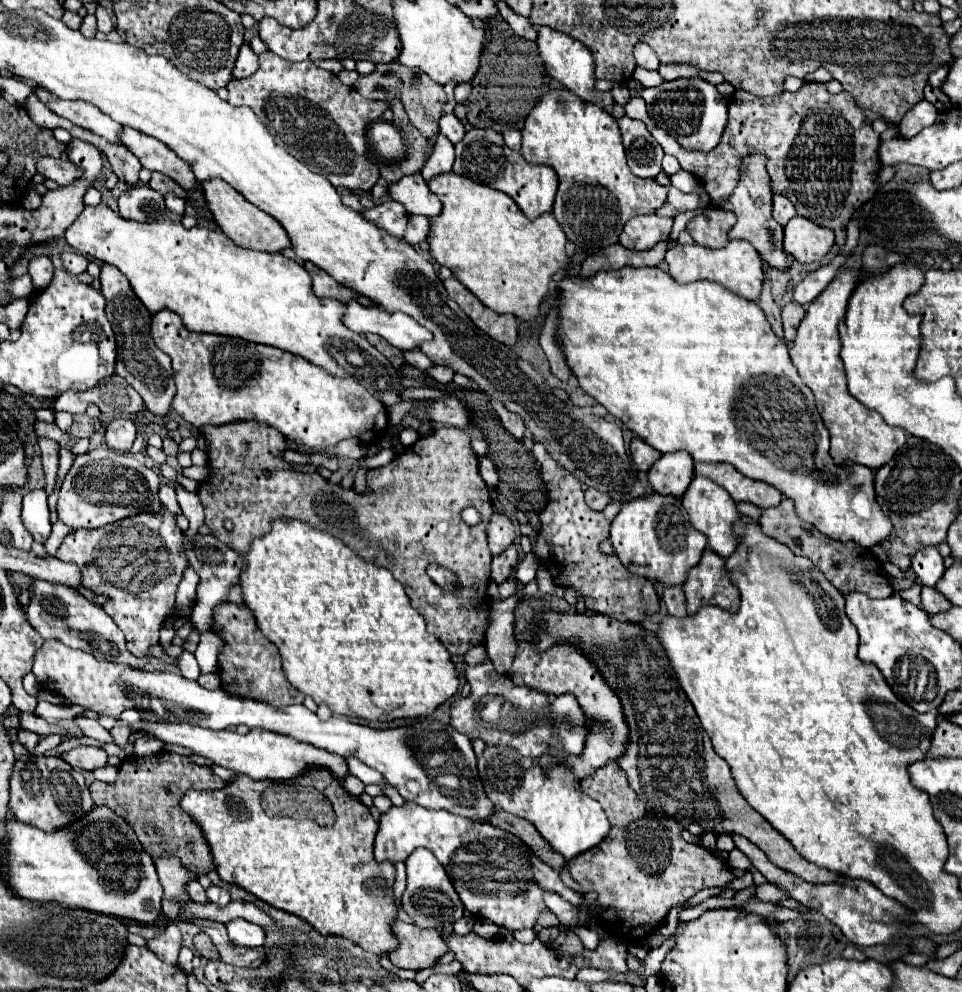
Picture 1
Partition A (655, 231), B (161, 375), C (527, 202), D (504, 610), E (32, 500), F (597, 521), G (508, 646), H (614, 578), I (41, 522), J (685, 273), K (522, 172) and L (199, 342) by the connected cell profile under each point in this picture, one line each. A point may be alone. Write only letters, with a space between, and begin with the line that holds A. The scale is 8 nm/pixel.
A
B
C K
D G
E I
F H
J
L

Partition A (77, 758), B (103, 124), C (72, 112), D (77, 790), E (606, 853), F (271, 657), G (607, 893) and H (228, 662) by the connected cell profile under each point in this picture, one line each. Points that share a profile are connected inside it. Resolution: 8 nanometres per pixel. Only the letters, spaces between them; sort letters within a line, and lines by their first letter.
A
B C
D
E G
F H

